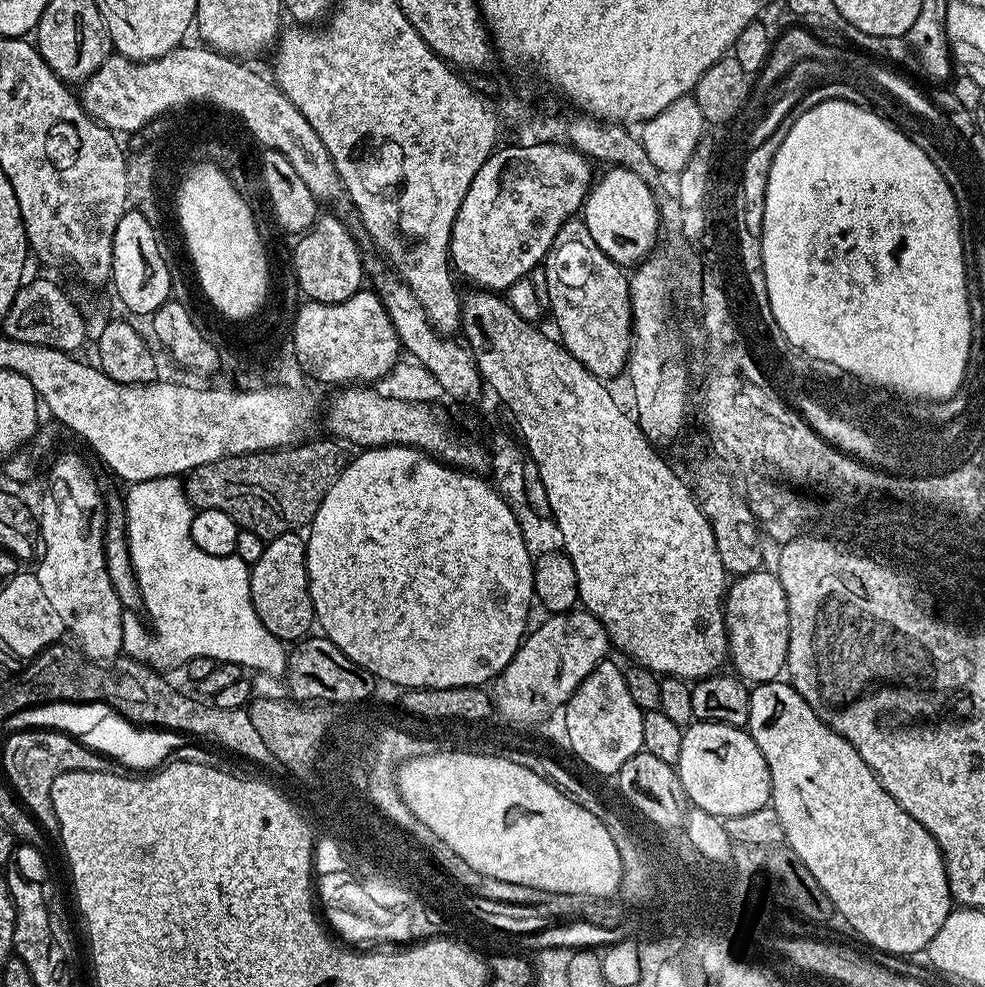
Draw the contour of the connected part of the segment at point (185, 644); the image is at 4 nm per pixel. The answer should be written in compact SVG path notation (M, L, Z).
M163 476L143 480L127 490L128 497L123 497L122 507L124 527L128 530L128 549L144 599L143 611L148 612L152 619L156 636L151 636L144 628L135 628L131 622L125 623L122 630L123 651L131 659L150 664L157 670L179 669L190 659L205 657L221 664L238 664L244 670L252 668L253 673L265 672L283 677L288 662L286 644L270 634L266 626L262 626L262 618L258 618L254 610L254 602L250 598L250 565L234 554L215 556L194 546L194 538L190 538L190 522L194 509L184 492L183 483L177 477Z

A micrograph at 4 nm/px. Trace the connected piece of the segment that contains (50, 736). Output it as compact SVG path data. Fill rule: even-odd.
M31 730L13 732L4 744L4 772L7 783L19 803L38 821L41 829L56 828L52 809L52 783L64 772L106 772L110 764L106 757L88 749L72 736L62 732Z

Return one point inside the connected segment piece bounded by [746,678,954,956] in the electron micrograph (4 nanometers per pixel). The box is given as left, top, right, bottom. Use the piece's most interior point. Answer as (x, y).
(883, 872)

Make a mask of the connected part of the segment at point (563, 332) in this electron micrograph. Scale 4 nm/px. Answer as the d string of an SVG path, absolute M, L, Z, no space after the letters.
M575 216L558 230L543 268L546 306L564 348L600 379L621 375L632 348L632 299L623 267L603 254L583 219Z

